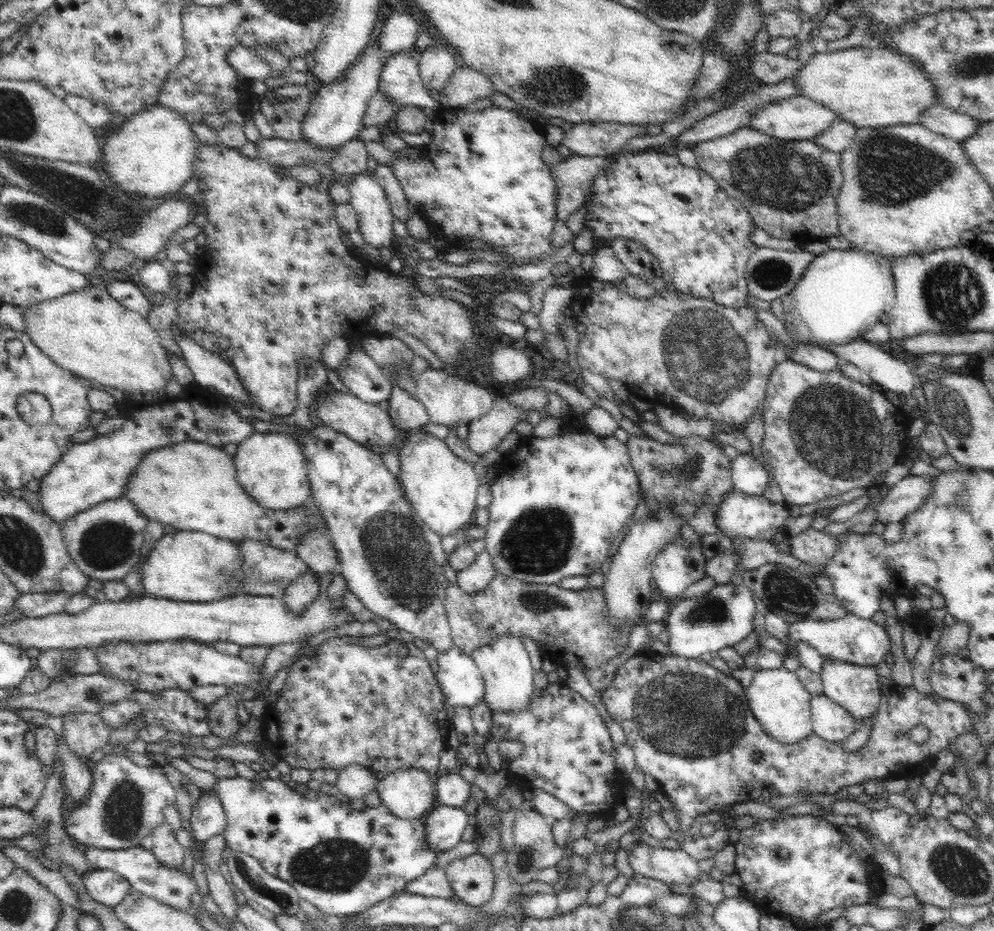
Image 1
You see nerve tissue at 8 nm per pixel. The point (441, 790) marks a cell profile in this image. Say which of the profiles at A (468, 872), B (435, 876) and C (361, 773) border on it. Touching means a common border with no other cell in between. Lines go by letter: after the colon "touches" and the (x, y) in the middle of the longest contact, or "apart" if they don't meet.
A: apart
B: apart
C: apart

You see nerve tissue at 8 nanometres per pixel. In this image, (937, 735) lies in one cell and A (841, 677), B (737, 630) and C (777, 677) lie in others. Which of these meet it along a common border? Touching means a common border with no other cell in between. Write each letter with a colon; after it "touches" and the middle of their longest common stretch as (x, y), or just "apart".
A: touches (878, 706)
B: touches (683, 656)
C: touches (765, 728)

